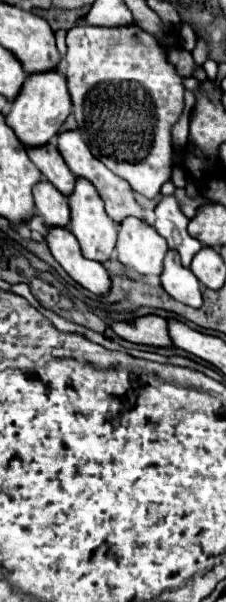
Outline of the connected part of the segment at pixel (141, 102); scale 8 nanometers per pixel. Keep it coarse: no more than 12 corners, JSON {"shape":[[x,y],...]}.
{"shape":[[137,24],[67,32],[79,132],[155,198],[185,110],[169,44]]}

